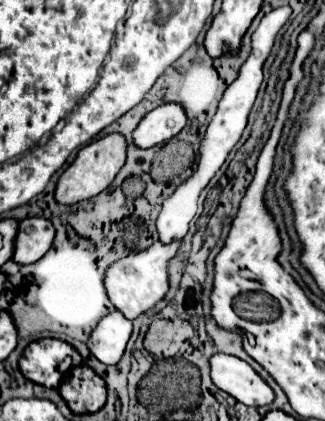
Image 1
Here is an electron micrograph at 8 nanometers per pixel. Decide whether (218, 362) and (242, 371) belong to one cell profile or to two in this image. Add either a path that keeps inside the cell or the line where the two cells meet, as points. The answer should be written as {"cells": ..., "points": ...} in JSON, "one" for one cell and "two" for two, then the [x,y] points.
{"cells":"one","points":[[230,366]]}

